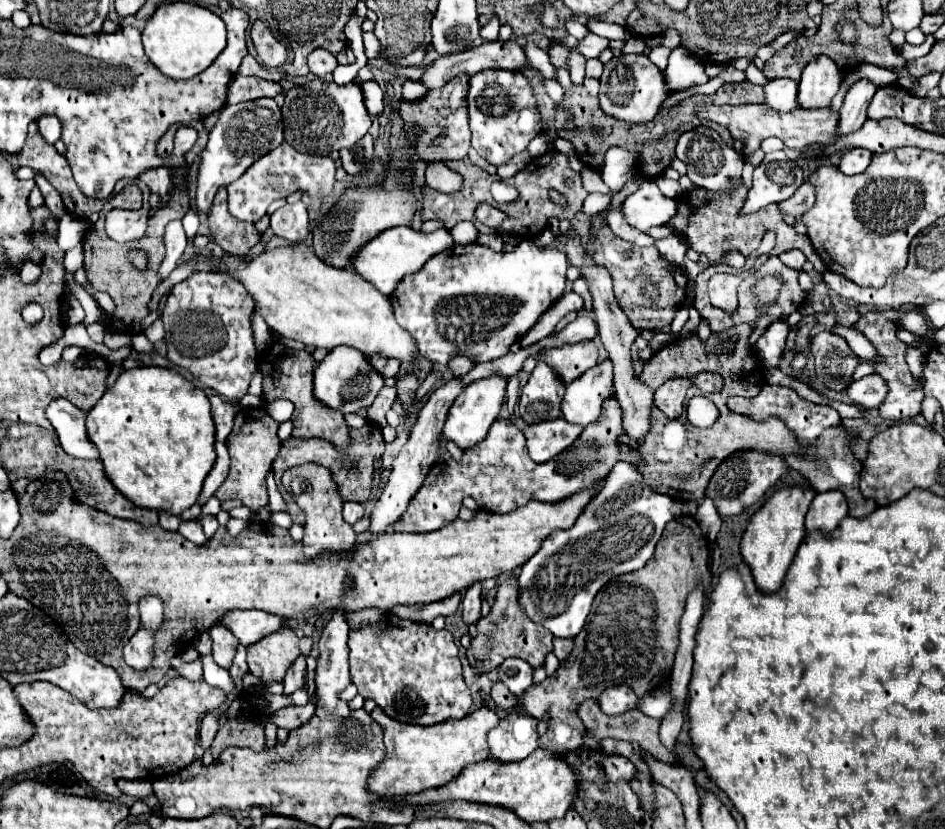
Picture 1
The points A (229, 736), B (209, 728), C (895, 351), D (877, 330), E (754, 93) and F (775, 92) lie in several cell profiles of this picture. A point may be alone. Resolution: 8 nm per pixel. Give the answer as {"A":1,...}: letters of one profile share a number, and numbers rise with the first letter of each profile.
{"A":1,"B":2,"C":3,"D":3,"E":4,"F":5}

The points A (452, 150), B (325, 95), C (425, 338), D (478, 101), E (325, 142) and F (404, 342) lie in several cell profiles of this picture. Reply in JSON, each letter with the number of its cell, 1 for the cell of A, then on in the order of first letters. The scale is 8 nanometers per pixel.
{"A":1,"B":2,"C":3,"D":4,"E":2,"F":5}

